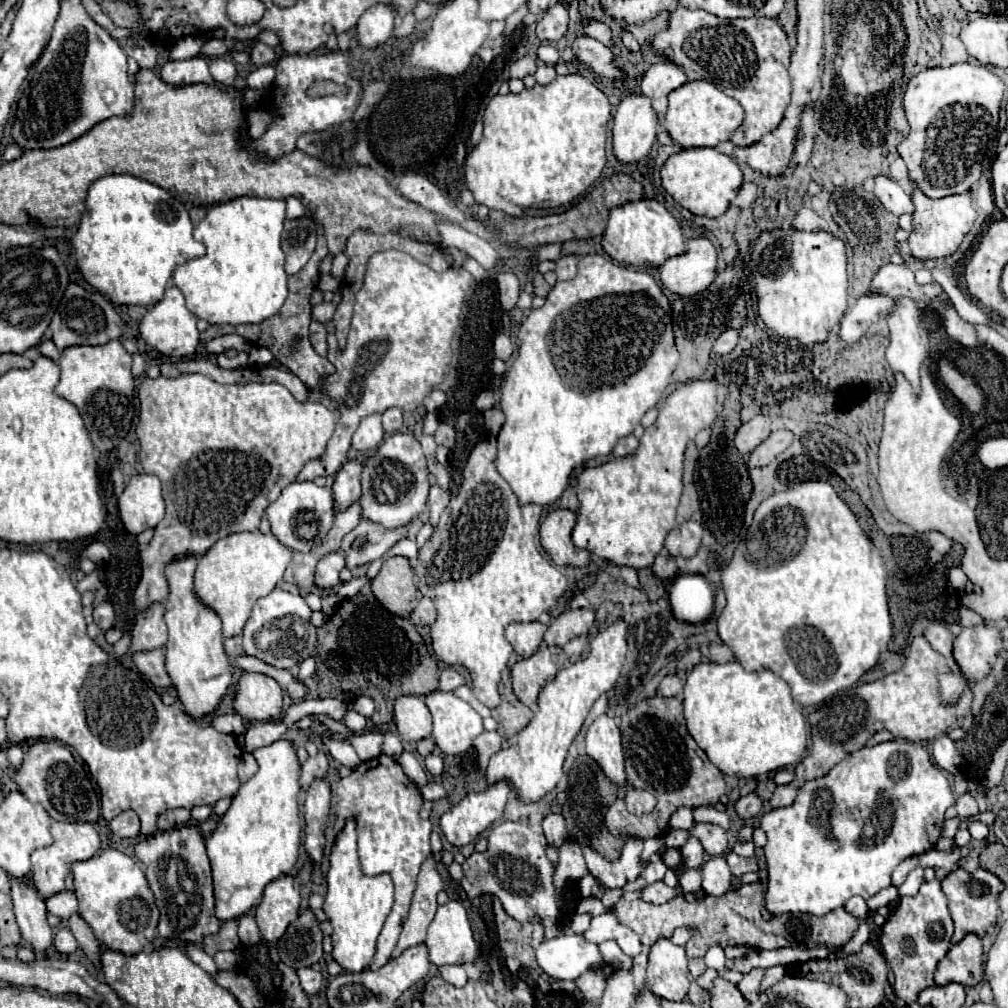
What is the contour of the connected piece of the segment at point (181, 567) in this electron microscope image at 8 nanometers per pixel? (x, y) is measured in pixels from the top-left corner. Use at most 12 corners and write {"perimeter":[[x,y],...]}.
{"perimeter":[[197,559],[167,565],[165,667],[187,715],[233,683],[221,619],[193,593]]}

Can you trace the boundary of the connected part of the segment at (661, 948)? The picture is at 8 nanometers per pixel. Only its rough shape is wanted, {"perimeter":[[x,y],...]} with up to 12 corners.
{"perimeter":[[669,939],[649,951],[647,983],[663,999],[683,1001],[687,955]]}

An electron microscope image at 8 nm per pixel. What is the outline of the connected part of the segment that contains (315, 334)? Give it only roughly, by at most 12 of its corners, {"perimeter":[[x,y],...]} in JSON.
{"perimeter":[[313,321],[309,333],[315,351],[327,357],[327,331]]}

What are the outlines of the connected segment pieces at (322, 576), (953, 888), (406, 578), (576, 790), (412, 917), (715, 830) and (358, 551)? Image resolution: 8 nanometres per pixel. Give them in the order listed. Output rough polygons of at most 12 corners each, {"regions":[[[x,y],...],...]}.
{"regions":[[[341,551],[325,555],[317,563],[317,587],[335,587],[345,567]],[[987,869],[949,873],[953,943],[997,923],[1003,883]],[[389,557],[371,581],[377,601],[399,617],[417,605],[407,557]],[[583,755],[569,773],[563,817],[571,841],[619,859],[623,841],[603,825],[613,785]],[[433,857],[421,867],[409,917],[391,959],[423,943],[443,881]],[[695,823],[689,835],[697,837],[709,855],[723,855],[727,831],[711,823]],[[361,519],[343,537],[347,567],[383,557],[409,525]]]}

